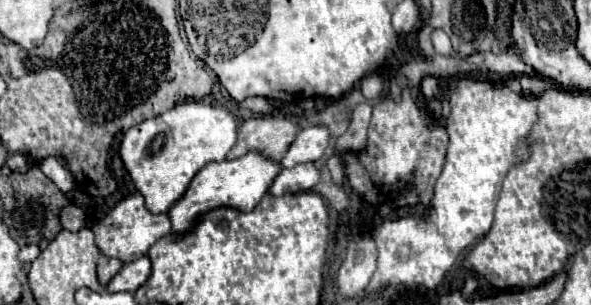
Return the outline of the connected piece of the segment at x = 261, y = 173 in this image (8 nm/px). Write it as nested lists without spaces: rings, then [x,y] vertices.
[[[249,152],[235,160],[223,160],[223,162],[209,162],[203,166],[195,178],[189,182],[185,194],[169,208],[167,216],[171,220],[171,230],[175,234],[187,234],[193,226],[197,226],[199,218],[215,208],[235,208],[241,212],[249,212],[257,206],[257,202],[265,196],[269,190],[273,178],[281,172],[281,166],[273,160],[261,156],[259,152]]]

